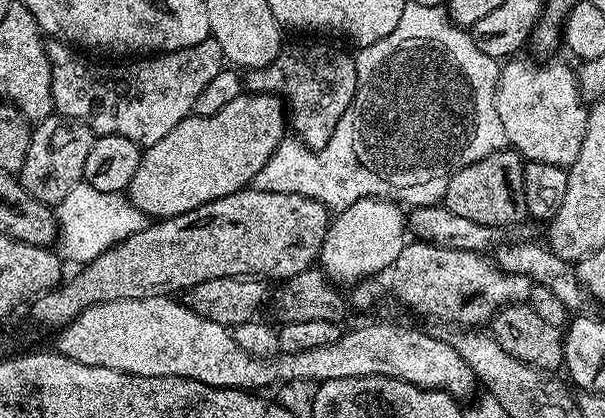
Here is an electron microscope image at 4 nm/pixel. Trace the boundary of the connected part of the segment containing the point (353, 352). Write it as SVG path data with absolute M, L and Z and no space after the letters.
M157 294L146 298L126 298L114 302L102 302L84 308L76 318L65 324L55 333L55 351L74 362L82 362L86 366L109 368L115 372L125 372L131 376L158 378L159 376L181 376L209 384L215 388L243 388L245 390L264 390L270 384L285 384L294 380L311 380L323 382L338 378L384 376L395 380L408 381L412 385L426 389L442 389L456 399L465 399L478 381L470 366L458 354L455 345L430 336L424 332L398 326L396 324L366 324L356 330L348 329L341 333L336 342L327 346L314 347L311 350L296 352L280 352L275 356L254 356L242 350L238 342L234 342L231 331L218 322L210 322L210 318L202 318L194 314L186 304L168 294Z

